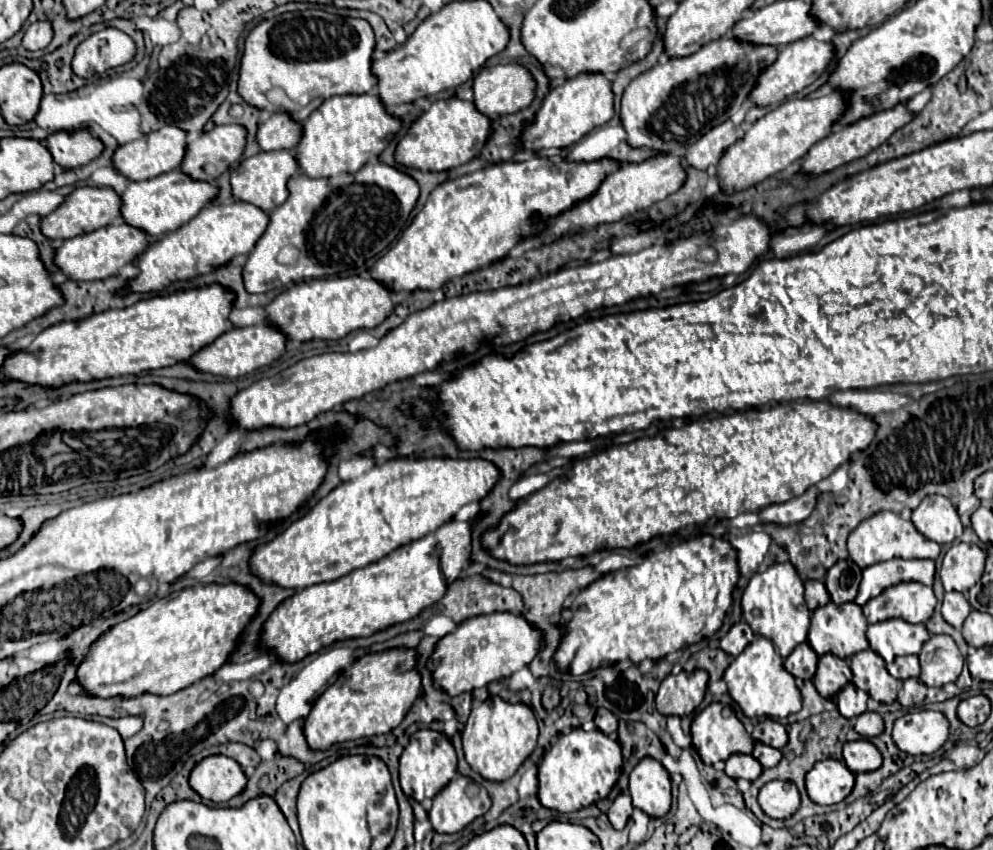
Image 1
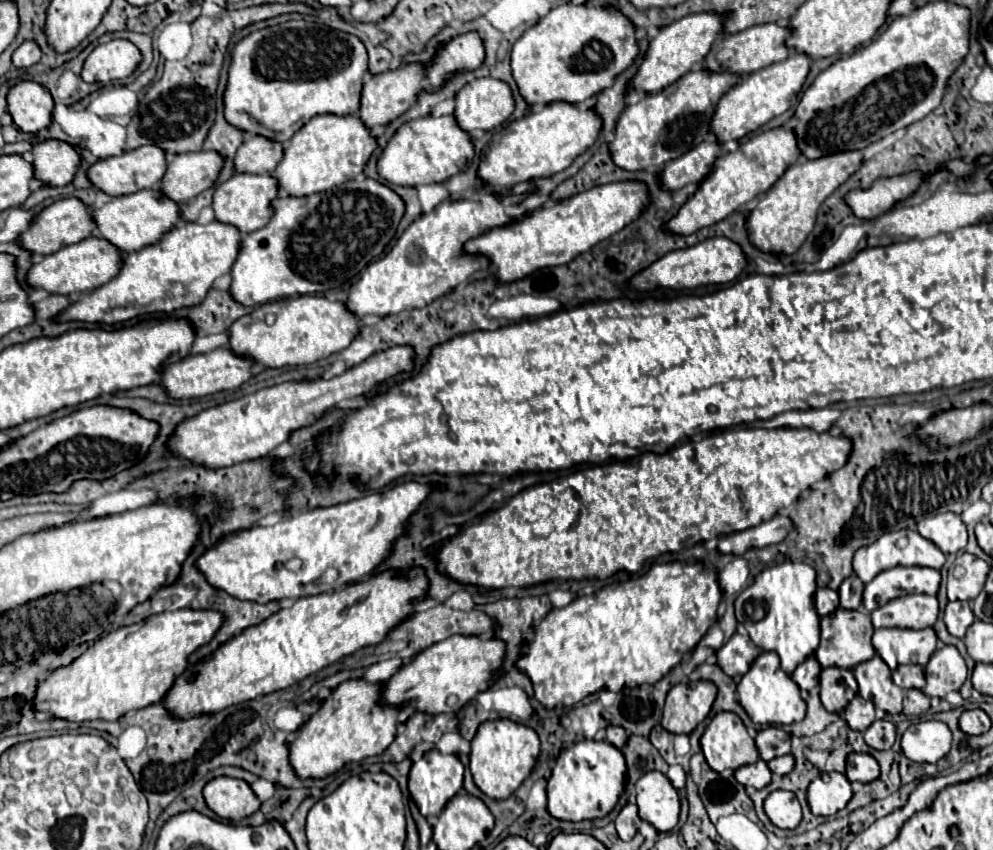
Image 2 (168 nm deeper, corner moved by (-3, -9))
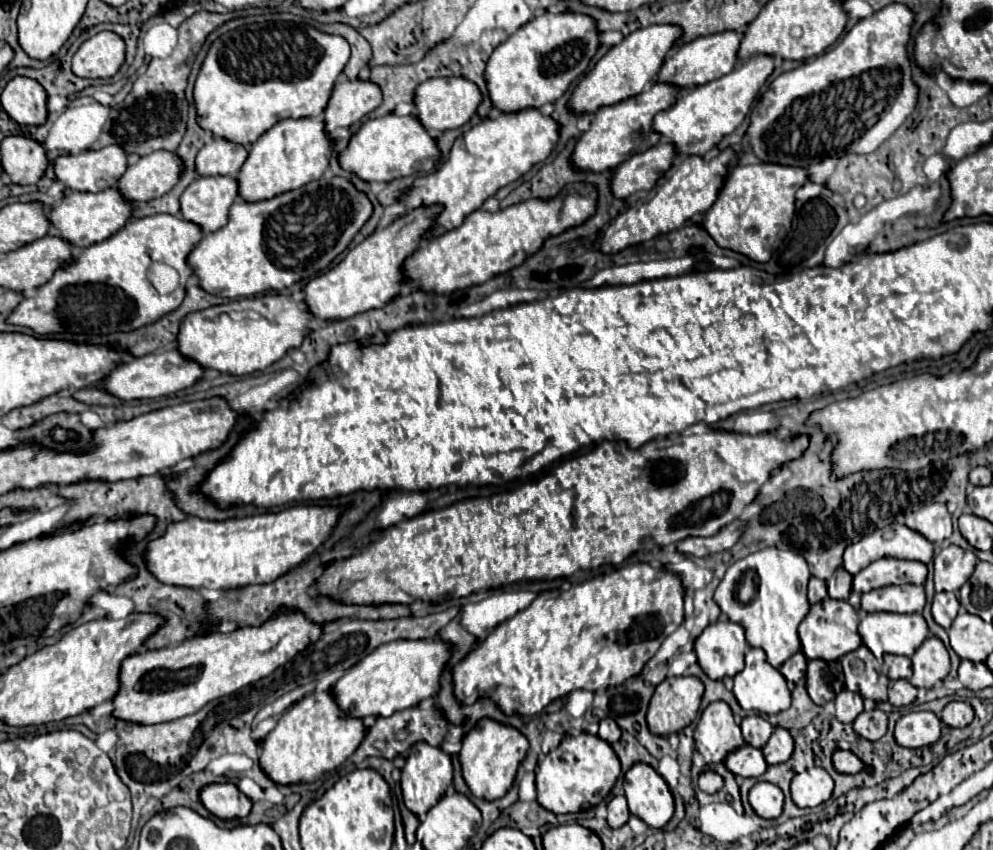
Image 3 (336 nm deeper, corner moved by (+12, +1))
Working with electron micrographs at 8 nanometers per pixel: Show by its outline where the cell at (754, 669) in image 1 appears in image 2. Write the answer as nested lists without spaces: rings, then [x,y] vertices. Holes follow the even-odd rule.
[[[762,652],[750,670],[742,676],[738,684],[738,700],[756,724],[770,724],[770,726],[784,726],[798,722],[806,716],[806,704],[800,696],[800,688],[796,682],[780,668],[780,658],[776,652]]]

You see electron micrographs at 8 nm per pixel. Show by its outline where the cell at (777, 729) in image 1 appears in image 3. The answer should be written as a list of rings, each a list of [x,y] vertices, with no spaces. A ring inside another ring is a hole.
[[[745,716],[741,722],[741,730],[747,744],[751,744],[753,748],[763,748],[775,728],[761,716]]]

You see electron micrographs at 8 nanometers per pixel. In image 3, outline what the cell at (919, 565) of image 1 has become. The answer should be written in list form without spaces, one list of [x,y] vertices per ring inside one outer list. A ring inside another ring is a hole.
[[[881,558],[853,576],[853,590],[857,594],[865,594],[869,590],[883,588],[889,584],[923,584],[925,578],[927,566],[921,562]]]

